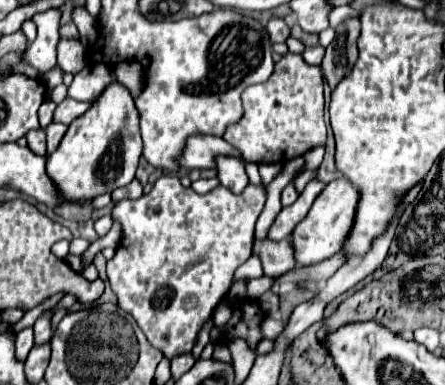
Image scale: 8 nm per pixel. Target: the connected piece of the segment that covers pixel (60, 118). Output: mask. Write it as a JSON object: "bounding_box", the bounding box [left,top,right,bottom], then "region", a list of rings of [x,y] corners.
{"bounding_box":[54,97,90,125],"region":[[[66,97],[54,111],[54,123],[70,125],[74,121],[74,117],[80,117],[88,107],[90,107],[90,103],[82,103],[72,97]]]}

